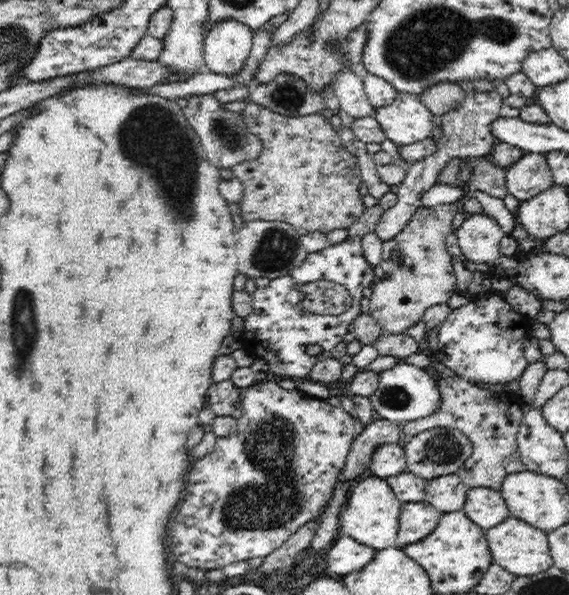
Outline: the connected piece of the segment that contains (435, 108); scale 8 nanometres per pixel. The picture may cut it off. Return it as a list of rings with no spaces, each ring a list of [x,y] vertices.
[[[439,81],[439,83],[427,87],[423,93],[418,94],[421,101],[435,117],[444,115],[457,103],[461,103],[463,95],[465,92],[455,81]]]

